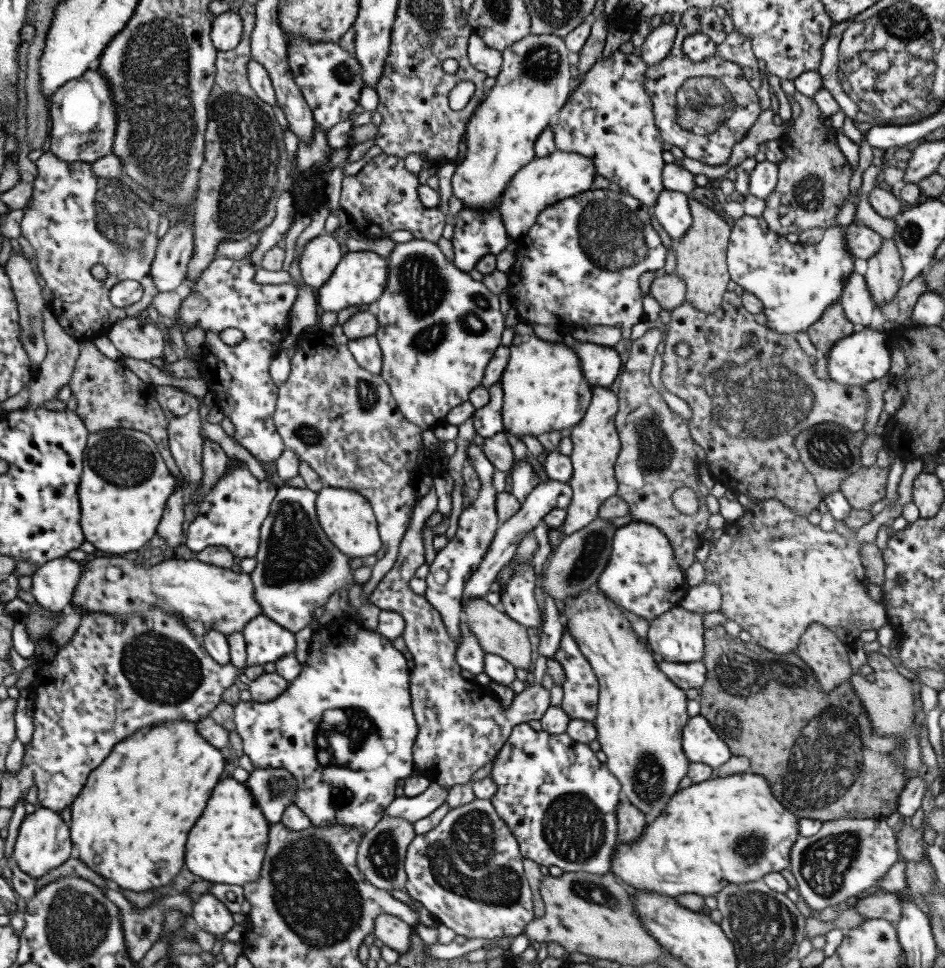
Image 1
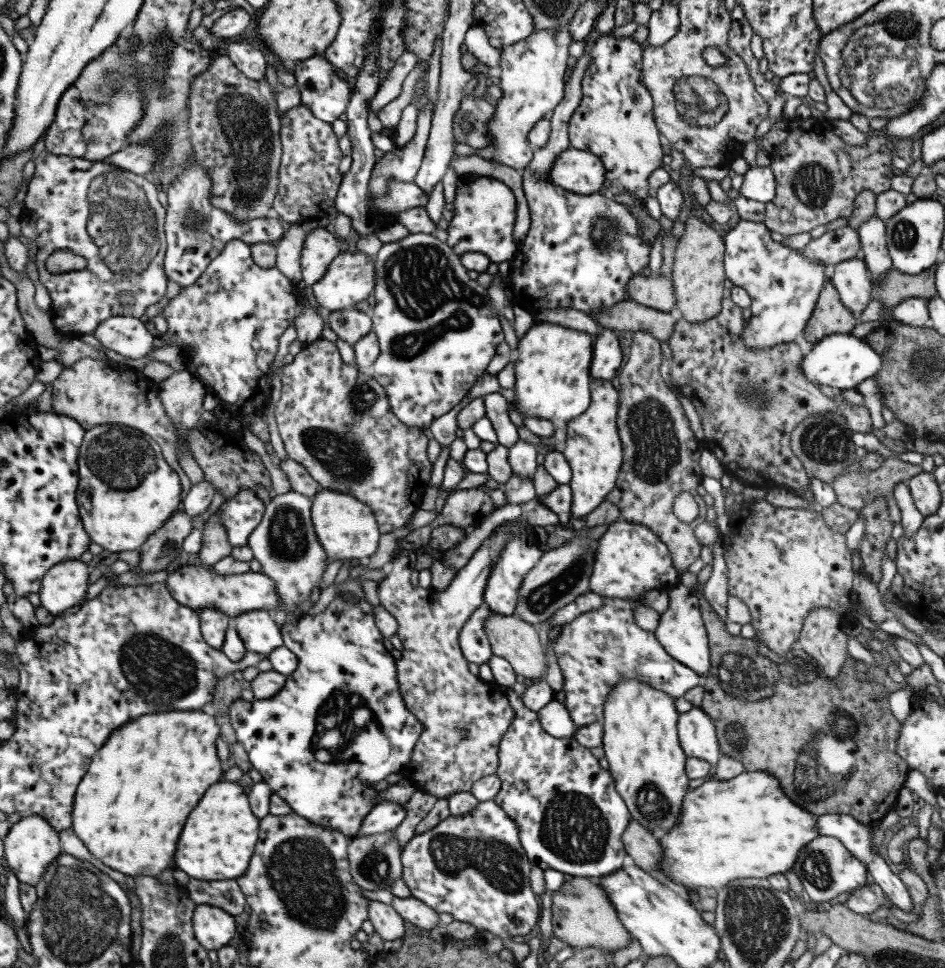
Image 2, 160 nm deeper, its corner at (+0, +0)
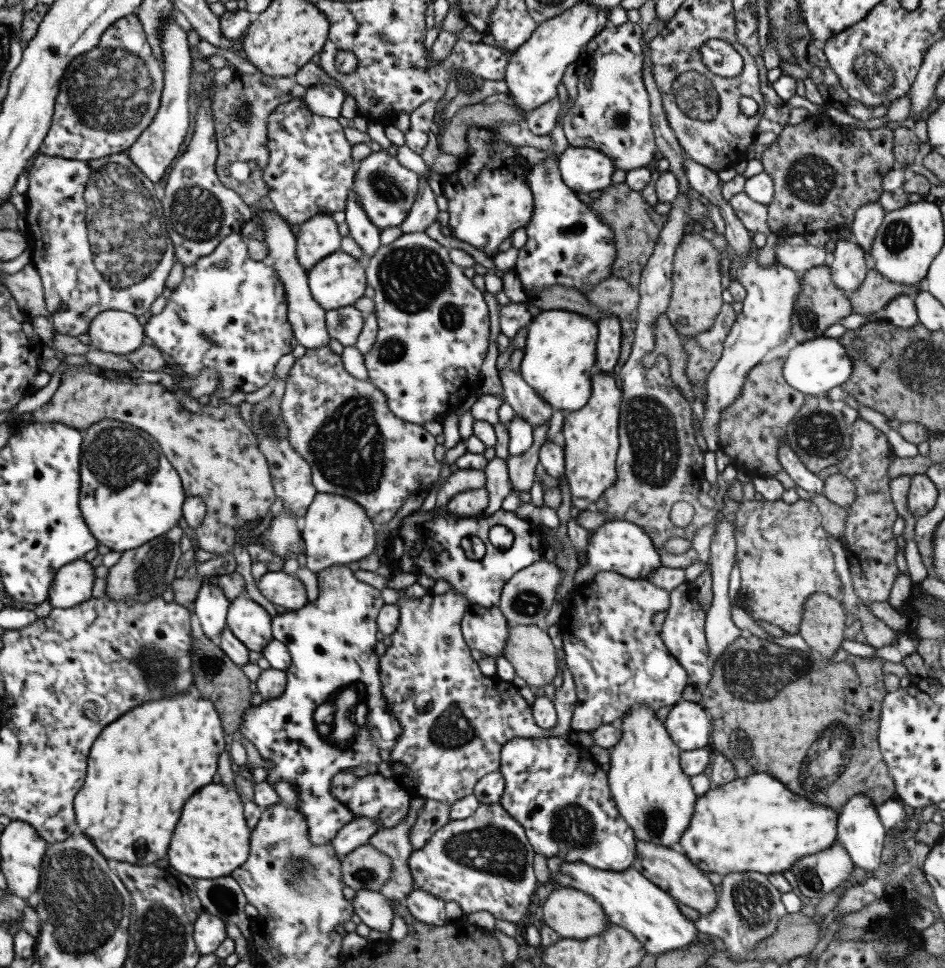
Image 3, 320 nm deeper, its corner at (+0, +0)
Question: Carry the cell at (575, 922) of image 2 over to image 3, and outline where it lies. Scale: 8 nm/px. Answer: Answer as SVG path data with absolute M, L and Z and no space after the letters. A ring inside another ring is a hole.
M561 887L553 892L541 892L539 895L542 912L538 922L553 929L559 938L584 939L599 934L608 922L601 907L588 894L579 890Z

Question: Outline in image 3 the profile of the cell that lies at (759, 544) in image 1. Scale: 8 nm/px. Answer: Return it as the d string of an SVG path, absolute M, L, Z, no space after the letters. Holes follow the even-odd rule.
M821 493L809 494L809 501L797 499L790 504L781 499L739 502L732 520L740 574L739 607L753 621L775 625L788 635L798 632L804 600L810 594L827 593L834 599L841 594L827 547L827 538L837 536L837 505Z

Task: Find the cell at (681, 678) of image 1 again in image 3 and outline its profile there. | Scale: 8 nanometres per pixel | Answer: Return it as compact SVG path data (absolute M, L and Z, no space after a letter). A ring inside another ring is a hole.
M611 571L595 573L592 581L584 582L571 591L569 606L565 606L557 624L561 631L566 668L575 685L576 703L570 720L571 730L589 733L602 724L617 723L638 702L656 711L681 700L681 691L689 682L687 674L669 654L651 623L653 614L667 611L668 592L644 579L630 579Z

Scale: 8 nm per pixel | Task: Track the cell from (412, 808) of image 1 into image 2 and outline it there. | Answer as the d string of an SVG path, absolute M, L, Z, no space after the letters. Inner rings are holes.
M377 802L363 817L356 836L379 834L394 829L405 818L404 804L394 802Z

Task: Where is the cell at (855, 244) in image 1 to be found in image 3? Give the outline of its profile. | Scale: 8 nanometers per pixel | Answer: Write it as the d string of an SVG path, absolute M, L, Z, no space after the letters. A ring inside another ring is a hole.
M783 242L774 248L774 260L799 274L815 266L829 264L831 258L825 254L823 247L815 247L809 242L802 245Z

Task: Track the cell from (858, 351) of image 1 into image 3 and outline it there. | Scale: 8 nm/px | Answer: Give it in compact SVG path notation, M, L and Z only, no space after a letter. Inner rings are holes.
M821 336L808 342L797 343L782 362L781 374L785 382L803 395L824 395L833 386L847 381L852 371L852 351L840 346L836 338Z

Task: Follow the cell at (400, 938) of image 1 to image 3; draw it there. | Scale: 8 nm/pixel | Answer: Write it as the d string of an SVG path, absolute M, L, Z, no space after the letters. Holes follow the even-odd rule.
M357 890L350 903L353 912L371 929L373 935L388 932L394 914L388 900L381 893Z

